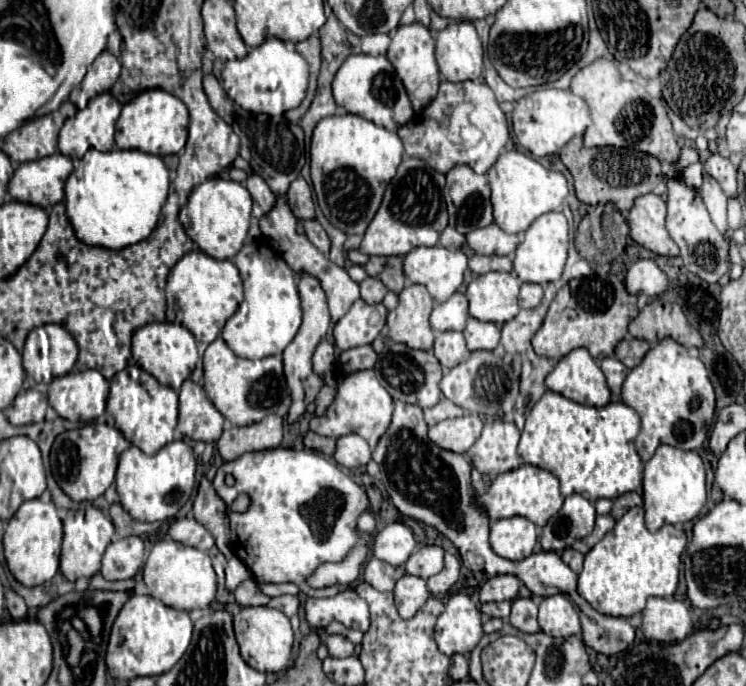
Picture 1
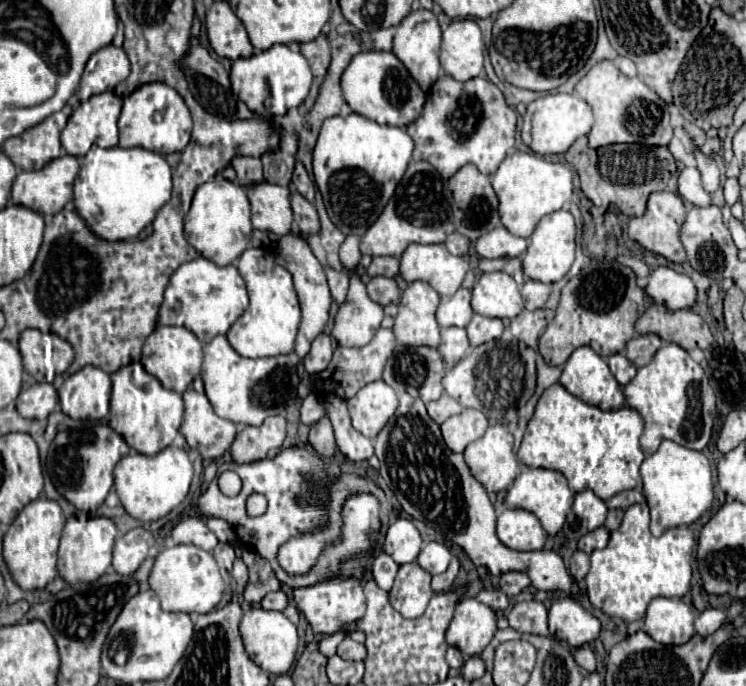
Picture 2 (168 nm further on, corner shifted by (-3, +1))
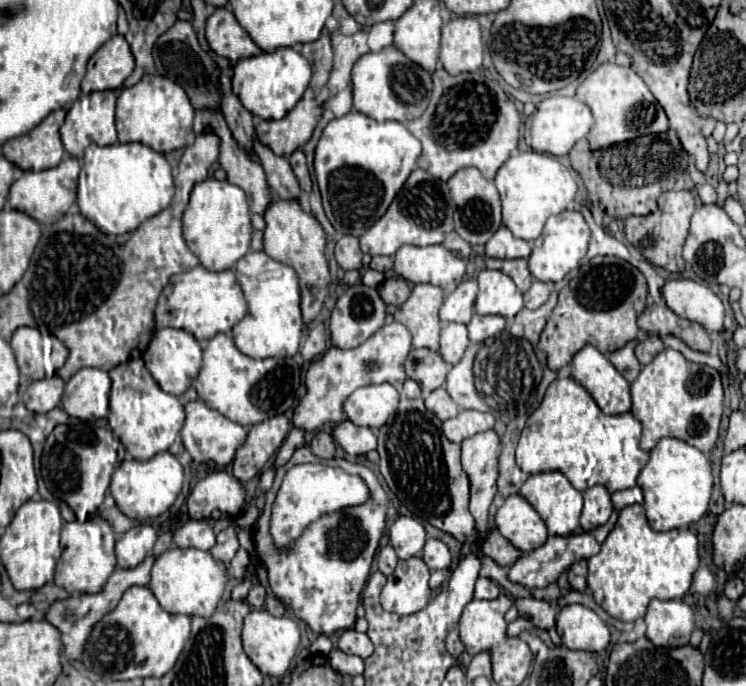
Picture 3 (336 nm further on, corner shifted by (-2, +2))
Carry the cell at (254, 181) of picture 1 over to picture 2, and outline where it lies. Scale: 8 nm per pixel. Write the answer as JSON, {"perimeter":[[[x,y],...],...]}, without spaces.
{"perimeter":[[[238,155],[232,159],[232,167],[236,169],[236,175],[238,175],[238,181],[242,187],[262,181],[262,163],[256,157]]]}

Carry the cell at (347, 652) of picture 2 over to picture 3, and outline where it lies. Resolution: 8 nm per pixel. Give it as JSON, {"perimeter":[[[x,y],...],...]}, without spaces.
{"perimeter":[[[345,630],[339,638],[339,650],[345,654],[355,654],[359,658],[369,658],[373,654],[373,644],[367,634],[359,634],[355,630]]]}

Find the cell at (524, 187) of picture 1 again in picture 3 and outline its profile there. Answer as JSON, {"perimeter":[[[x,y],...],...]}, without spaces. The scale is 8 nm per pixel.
{"perimeter":[[[533,150],[511,156],[499,168],[495,176],[495,186],[501,194],[503,224],[513,232],[515,238],[523,240],[535,240],[541,234],[545,220],[551,214],[563,212],[577,192],[577,184],[571,172],[555,156]]]}

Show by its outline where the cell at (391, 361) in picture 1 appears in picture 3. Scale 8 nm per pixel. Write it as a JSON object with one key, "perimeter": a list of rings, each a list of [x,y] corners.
{"perimeter":[[[413,348],[405,360],[407,378],[415,380],[425,396],[445,384],[447,372],[449,364],[439,356],[439,352],[427,348]]]}

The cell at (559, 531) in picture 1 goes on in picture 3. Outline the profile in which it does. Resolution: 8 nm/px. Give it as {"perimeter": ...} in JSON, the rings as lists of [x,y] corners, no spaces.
{"perimeter":[[[603,486],[587,488],[583,492],[583,500],[585,500],[585,504],[583,504],[579,524],[585,532],[591,532],[609,520],[611,512],[613,512],[613,504],[611,504],[609,492]]]}

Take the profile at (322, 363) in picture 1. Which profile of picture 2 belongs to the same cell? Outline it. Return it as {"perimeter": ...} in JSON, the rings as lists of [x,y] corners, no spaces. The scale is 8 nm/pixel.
{"perimeter":[[[320,333],[320,335],[312,341],[312,347],[310,347],[308,355],[304,357],[304,369],[306,369],[310,375],[320,373],[322,369],[328,367],[333,352],[334,348],[332,346],[330,335]]]}

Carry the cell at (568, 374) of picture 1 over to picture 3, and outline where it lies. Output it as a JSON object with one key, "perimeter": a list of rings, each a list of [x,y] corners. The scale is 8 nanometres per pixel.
{"perimeter":[[[581,348],[571,360],[571,378],[579,382],[605,414],[623,414],[631,410],[629,382],[595,348]]]}

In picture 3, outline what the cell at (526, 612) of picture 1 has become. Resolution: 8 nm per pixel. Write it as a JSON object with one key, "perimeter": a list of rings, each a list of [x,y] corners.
{"perimeter":[[[519,598],[519,600],[515,600],[515,606],[519,610],[519,616],[531,620],[537,628],[551,630],[555,626],[557,612],[553,610],[553,606],[549,602],[535,600],[535,598]]]}

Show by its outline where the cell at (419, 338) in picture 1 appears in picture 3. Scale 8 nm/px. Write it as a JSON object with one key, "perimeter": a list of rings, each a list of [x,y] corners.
{"perimeter":[[[415,284],[411,296],[397,308],[393,314],[413,336],[413,348],[439,348],[439,306],[441,306],[441,288],[433,284]]]}

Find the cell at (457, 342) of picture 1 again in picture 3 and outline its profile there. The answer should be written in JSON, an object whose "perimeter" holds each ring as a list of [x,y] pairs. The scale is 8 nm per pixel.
{"perimeter":[[[445,324],[441,330],[441,348],[439,354],[447,364],[457,364],[463,358],[465,348],[469,346],[467,328],[463,324]]]}

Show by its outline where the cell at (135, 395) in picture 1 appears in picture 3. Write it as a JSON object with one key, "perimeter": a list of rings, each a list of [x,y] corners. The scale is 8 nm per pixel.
{"perimeter":[[[129,360],[127,364],[119,364],[109,372],[111,376],[111,396],[109,396],[109,426],[113,434],[121,440],[127,452],[135,460],[149,460],[157,452],[169,450],[173,440],[177,438],[185,412],[183,404],[177,396],[165,394],[153,376],[147,372],[143,360]]]}

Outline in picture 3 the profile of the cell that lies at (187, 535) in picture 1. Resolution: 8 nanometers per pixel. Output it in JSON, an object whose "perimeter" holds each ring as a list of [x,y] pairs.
{"perimeter":[[[187,520],[173,534],[173,544],[179,548],[211,550],[215,546],[215,534],[207,520]]]}

